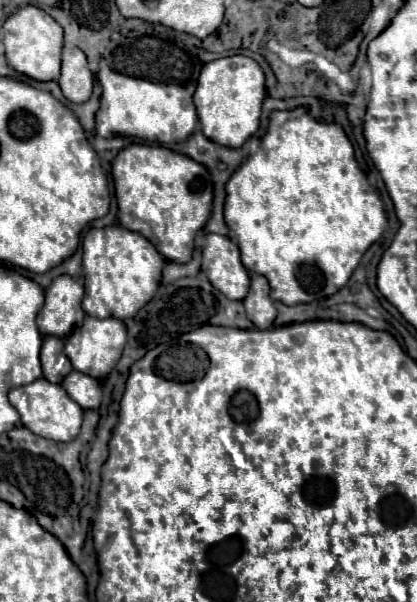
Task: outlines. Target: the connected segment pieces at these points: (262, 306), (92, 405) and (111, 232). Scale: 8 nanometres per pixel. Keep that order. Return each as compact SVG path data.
M251 274L251 290L247 294L247 298L243 300L245 310L247 310L247 318L259 328L271 328L275 322L275 304L269 298L269 284L265 276L259 274Z
M71 372L61 386L65 392L83 408L83 410L97 410L101 404L101 386L95 378L83 376L81 372Z
M119 224L105 226L101 230L91 228L83 238L83 274L85 274L83 310L95 318L117 318L117 320L133 318L157 292L165 262L167 260L163 256L159 256L155 246L147 238L139 236L137 232L131 232Z

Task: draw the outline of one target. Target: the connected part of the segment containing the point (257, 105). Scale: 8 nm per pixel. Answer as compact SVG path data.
M231 56L203 66L197 92L193 96L203 134L229 148L241 148L245 140L259 130L261 106L265 100L265 74L253 58Z

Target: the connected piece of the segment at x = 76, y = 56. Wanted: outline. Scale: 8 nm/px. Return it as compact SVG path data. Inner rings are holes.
M67 46L63 48L63 66L61 66L61 78L59 86L69 102L87 102L93 90L93 74L87 66L85 54L75 48Z

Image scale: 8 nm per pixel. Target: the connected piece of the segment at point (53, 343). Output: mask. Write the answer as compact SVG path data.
M47 336L43 340L41 366L43 366L43 376L53 384L59 384L73 370L71 362L63 352L63 340L59 340L57 336Z

